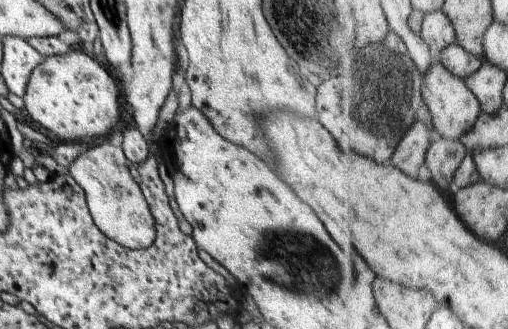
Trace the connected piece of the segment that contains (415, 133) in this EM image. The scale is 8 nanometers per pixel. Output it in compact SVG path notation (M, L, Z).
M424 121L414 123L410 133L403 137L402 143L398 145L396 155L392 156L393 164L408 173L410 177L420 177L424 163L428 162L434 139L432 128L433 126Z

